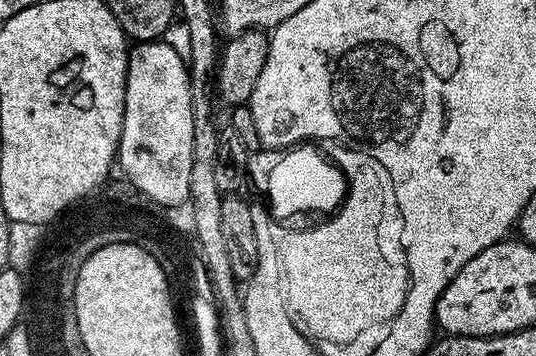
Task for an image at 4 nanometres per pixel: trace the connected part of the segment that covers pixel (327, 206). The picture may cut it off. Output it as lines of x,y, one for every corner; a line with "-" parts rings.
306,140
292,141
280,156
283,157
272,166
267,176
266,197
277,226
319,226
325,216
337,214
337,200
341,196
341,162
333,147

